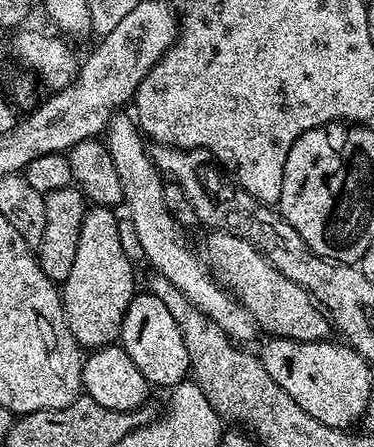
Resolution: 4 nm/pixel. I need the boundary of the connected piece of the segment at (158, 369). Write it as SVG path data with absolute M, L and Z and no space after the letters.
M149 293L135 294L128 305L122 322L120 346L132 357L136 369L144 373L147 384L165 389L173 389L190 375L188 349L184 349L184 337L180 333L180 325L176 325L176 317L168 313L168 305L160 301L160 297Z

